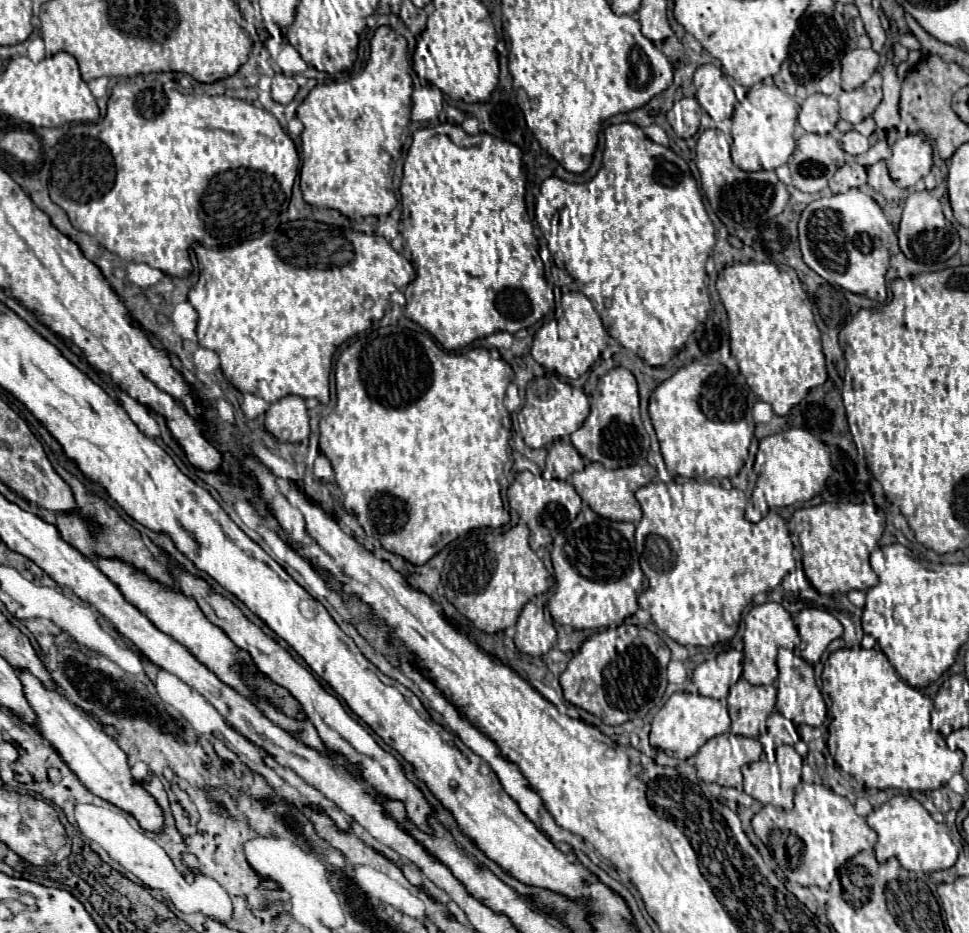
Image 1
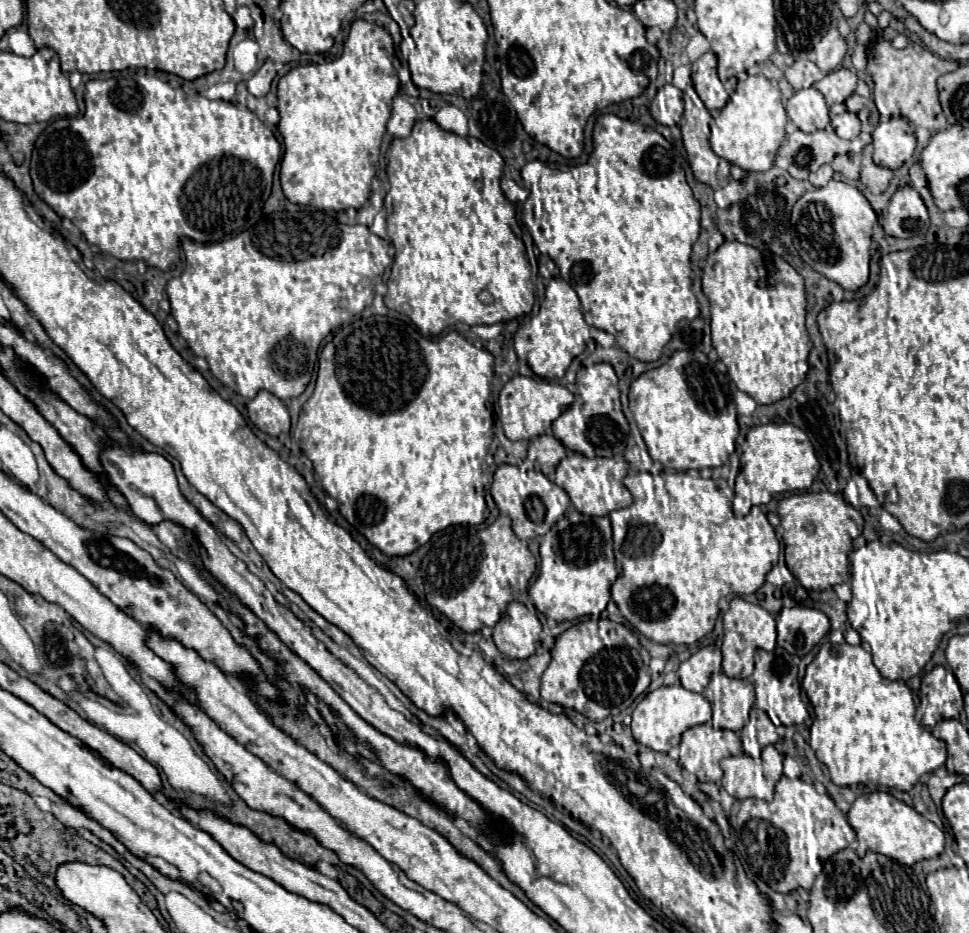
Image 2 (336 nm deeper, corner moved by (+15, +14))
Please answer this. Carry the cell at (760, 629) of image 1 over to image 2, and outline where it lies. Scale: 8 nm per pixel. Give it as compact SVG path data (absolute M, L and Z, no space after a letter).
M740 597L730 601L730 609L724 613L724 641L722 641L722 671L728 677L746 679L754 671L754 651L772 651L776 647L776 621L760 605L748 603Z

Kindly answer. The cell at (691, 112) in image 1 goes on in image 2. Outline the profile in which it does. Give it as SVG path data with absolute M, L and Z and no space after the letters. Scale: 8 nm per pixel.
M664 85L656 97L650 103L650 113L656 119L656 123L672 127L680 121L684 111L684 101L682 101L682 91L676 89L674 85Z

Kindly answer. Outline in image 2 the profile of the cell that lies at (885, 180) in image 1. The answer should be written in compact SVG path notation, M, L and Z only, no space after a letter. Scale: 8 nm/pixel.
M872 145L864 147L862 153L862 173L860 181L872 191L872 193L884 193L888 189L888 183L892 179L892 171L886 167L880 167L872 161Z

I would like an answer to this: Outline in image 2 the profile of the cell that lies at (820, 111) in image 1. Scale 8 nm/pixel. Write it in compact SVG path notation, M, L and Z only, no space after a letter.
M814 87L796 91L794 97L790 97L786 103L786 113L792 119L792 123L804 133L814 133L830 125L828 105L822 93Z

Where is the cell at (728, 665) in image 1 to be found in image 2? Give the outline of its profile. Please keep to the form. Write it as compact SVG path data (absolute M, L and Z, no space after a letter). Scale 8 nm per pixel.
M714 645L702 647L678 667L680 681L688 691L702 693L715 669L721 669L721 663L722 653L718 647Z

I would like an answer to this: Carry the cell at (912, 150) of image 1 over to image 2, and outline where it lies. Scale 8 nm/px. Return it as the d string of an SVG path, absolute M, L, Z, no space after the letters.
M904 117L880 123L874 133L874 161L888 169L900 169L914 157L916 135Z

